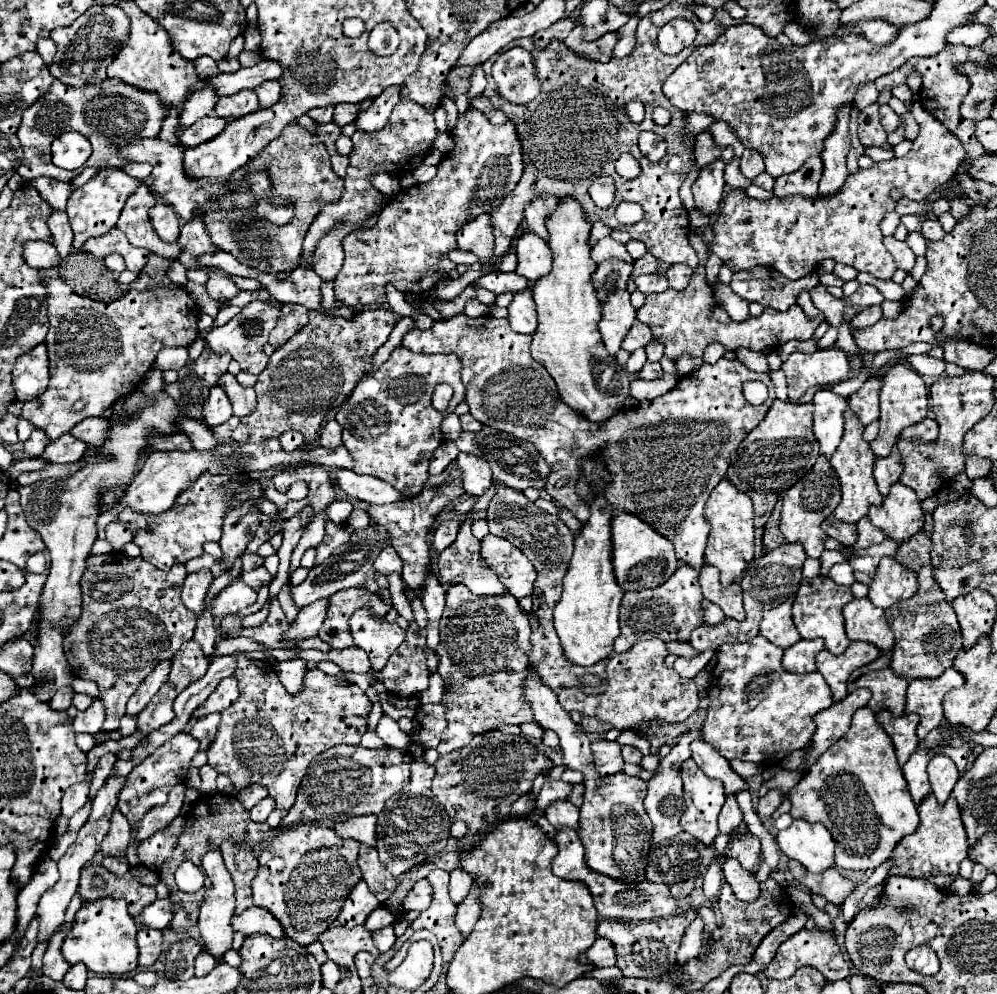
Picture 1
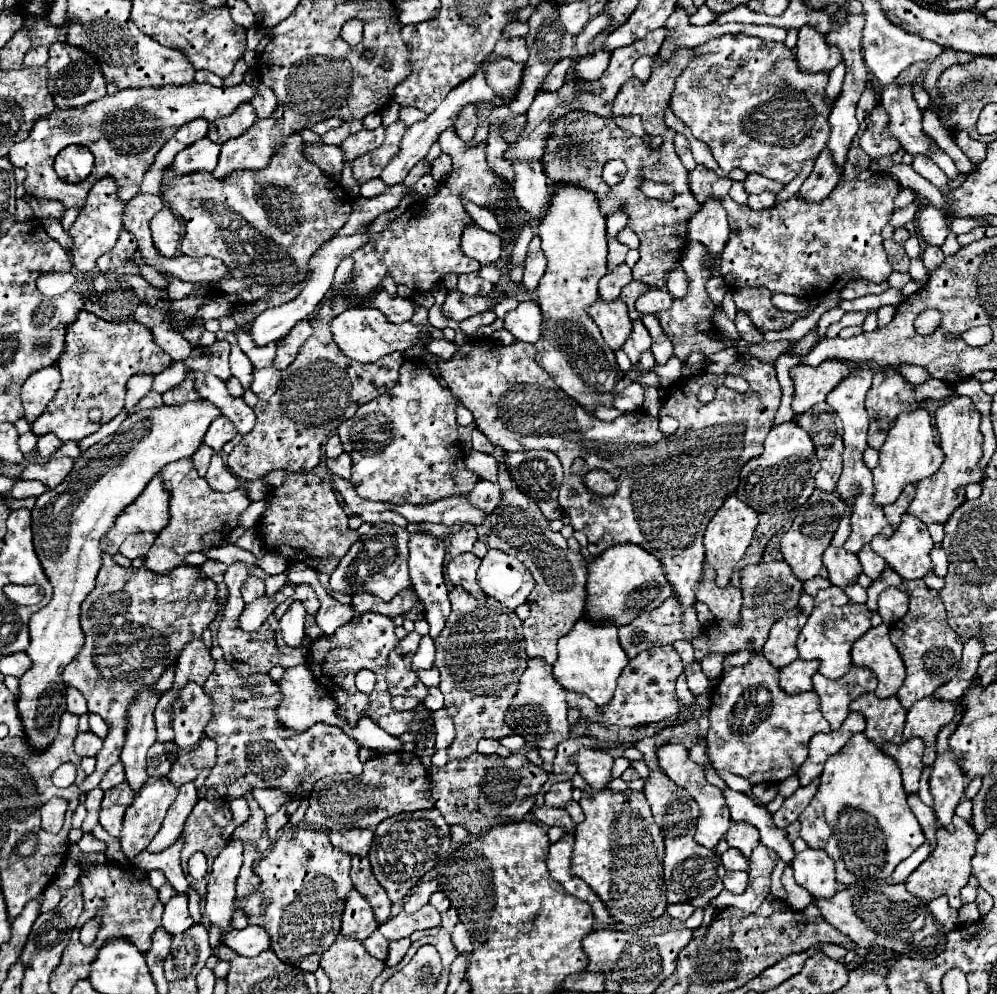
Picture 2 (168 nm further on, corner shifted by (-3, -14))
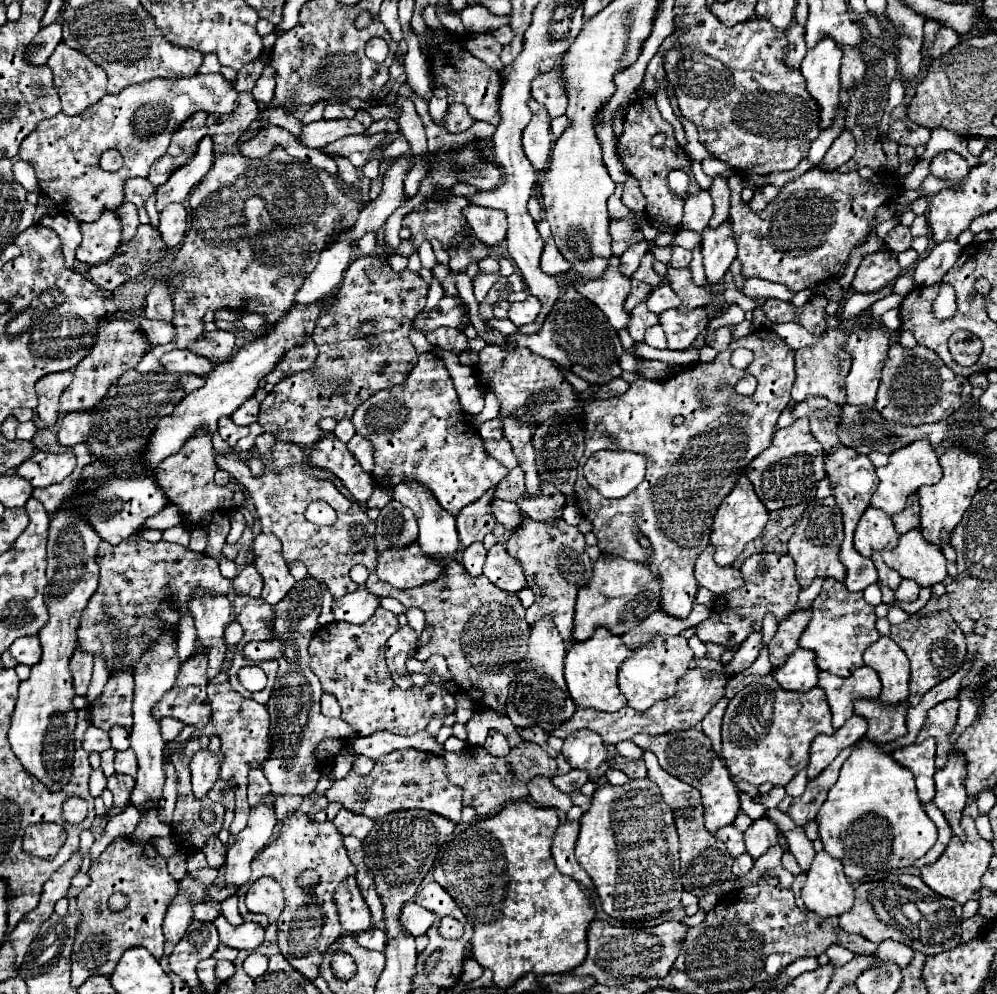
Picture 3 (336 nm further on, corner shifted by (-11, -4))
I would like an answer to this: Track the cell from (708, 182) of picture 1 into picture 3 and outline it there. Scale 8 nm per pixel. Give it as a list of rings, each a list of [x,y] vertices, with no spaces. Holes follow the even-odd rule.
[[[726,220],[718,228],[706,226],[702,230],[702,254],[704,254],[704,270],[710,284],[722,280],[732,260],[736,258],[736,236],[732,232],[732,222]]]

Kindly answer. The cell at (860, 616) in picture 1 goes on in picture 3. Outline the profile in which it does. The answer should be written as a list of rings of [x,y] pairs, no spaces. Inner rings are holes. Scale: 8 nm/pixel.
[[[880,636],[874,644],[866,648],[864,664],[872,666],[882,680],[882,694],[880,694],[882,702],[886,704],[906,702],[910,662],[904,650],[890,636]]]

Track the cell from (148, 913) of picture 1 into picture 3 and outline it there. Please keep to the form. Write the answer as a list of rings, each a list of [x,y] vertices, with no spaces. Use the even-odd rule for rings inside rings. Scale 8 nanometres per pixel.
[[[194,902],[192,904],[192,916],[194,920],[200,920],[200,922],[208,922],[208,920],[214,920],[216,916],[220,916],[220,912],[208,904],[202,904],[202,902]]]

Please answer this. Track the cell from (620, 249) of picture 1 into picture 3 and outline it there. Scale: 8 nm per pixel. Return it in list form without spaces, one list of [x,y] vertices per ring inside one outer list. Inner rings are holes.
[[[610,220],[610,234],[612,234],[612,254],[622,256],[632,244],[644,240],[642,232],[632,226],[632,220]]]

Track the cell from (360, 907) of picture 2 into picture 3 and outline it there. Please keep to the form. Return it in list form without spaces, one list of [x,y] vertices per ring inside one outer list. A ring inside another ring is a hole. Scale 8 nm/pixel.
[[[346,878],[334,892],[334,900],[338,906],[340,922],[346,932],[358,934],[372,928],[372,918],[368,904],[364,902],[364,896],[360,894],[360,888],[356,886],[354,878]]]

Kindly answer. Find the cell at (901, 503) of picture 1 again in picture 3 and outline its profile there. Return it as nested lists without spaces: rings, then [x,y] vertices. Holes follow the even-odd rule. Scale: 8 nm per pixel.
[[[920,528],[902,534],[898,546],[882,552],[884,562],[900,572],[902,578],[918,582],[918,586],[934,586],[946,578],[946,558],[938,544],[924,538]]]

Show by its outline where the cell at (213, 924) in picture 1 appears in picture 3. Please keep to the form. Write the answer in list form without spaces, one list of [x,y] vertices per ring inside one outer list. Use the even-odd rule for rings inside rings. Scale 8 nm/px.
[[[258,804],[250,810],[248,826],[236,834],[236,842],[228,846],[224,864],[226,886],[242,886],[250,880],[250,862],[266,846],[276,826],[276,814],[272,806]]]

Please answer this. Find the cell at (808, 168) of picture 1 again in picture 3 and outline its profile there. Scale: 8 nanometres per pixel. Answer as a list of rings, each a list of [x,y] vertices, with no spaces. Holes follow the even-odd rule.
[[[844,130],[830,146],[830,150],[826,152],[824,160],[820,162],[820,170],[824,172],[834,172],[838,170],[840,166],[844,166],[846,160],[850,160],[854,156],[854,148],[856,148],[856,142],[852,138],[852,134],[848,130]]]

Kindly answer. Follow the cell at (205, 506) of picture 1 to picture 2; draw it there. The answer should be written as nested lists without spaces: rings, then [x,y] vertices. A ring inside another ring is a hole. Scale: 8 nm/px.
[[[192,458],[176,460],[160,470],[160,478],[164,488],[170,492],[170,522],[158,534],[154,546],[150,548],[144,566],[158,572],[168,574],[176,568],[176,554],[182,558],[190,552],[200,552],[204,548],[212,548],[218,542],[226,540],[228,534],[238,526],[238,516],[250,506],[248,494],[242,490],[232,492],[214,492],[206,478],[198,476],[196,468],[192,466]]]

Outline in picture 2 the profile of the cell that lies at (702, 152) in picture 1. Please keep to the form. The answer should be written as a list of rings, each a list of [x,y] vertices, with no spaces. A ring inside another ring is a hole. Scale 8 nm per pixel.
[[[696,166],[690,172],[690,190],[694,198],[702,204],[708,198],[724,198],[732,186],[730,178],[720,178],[716,172],[706,170],[704,166]]]

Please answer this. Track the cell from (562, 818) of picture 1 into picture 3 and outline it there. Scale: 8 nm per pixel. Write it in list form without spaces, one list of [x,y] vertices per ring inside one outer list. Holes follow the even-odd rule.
[[[536,778],[532,780],[530,788],[528,788],[532,800],[538,806],[546,806],[546,808],[556,808],[560,812],[568,812],[574,804],[570,800],[568,794],[560,792],[548,778]]]

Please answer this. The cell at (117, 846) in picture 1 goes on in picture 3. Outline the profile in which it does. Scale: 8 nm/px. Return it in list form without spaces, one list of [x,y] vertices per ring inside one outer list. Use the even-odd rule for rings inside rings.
[[[114,774],[114,776],[108,778],[108,790],[114,794],[114,806],[120,808],[120,810],[130,804],[132,788],[134,788],[134,778],[132,776]]]

